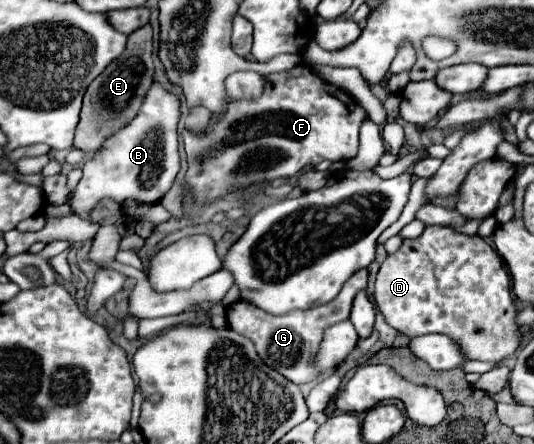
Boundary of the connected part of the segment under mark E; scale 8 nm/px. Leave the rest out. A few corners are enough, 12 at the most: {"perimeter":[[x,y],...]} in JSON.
{"perimeter":[[151,26],[87,88],[75,148],[95,152],[153,80]]}

